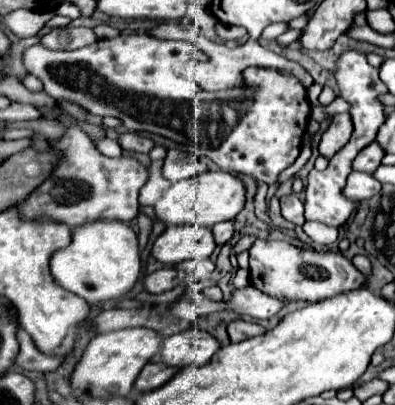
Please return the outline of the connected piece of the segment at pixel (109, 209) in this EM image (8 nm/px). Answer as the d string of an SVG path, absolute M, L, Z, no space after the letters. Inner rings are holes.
M65 118L65 134L53 144L61 152L57 170L19 206L19 218L29 222L61 222L69 228L77 228L93 220L133 220L139 214L139 190L147 182L149 174L133 158L107 158L103 156L91 138L79 128L73 118Z

